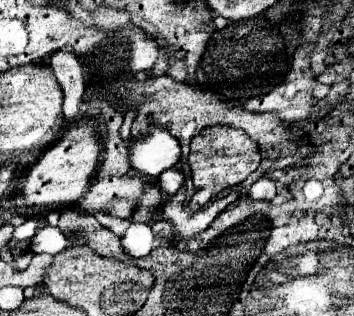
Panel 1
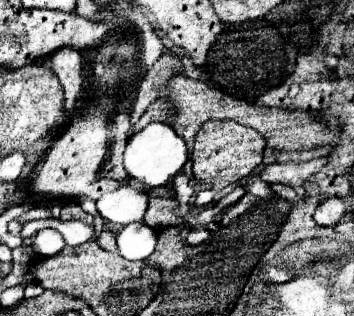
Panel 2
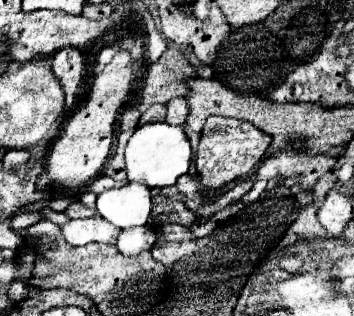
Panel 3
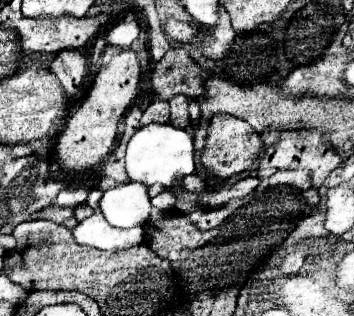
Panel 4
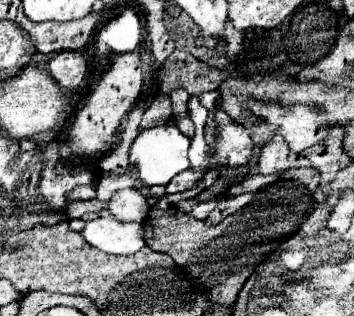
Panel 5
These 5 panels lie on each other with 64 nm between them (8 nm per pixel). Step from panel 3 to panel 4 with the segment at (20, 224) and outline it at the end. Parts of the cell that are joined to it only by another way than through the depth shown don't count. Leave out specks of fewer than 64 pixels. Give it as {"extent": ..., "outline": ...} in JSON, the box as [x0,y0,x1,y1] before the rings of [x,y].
{"extent":[32,208,72,222],"outline":[[[44,208],[44,210],[38,210],[32,214],[32,220],[42,220],[42,218],[48,218],[48,220],[54,220],[54,222],[62,222],[66,218],[72,216],[72,208]]]}

